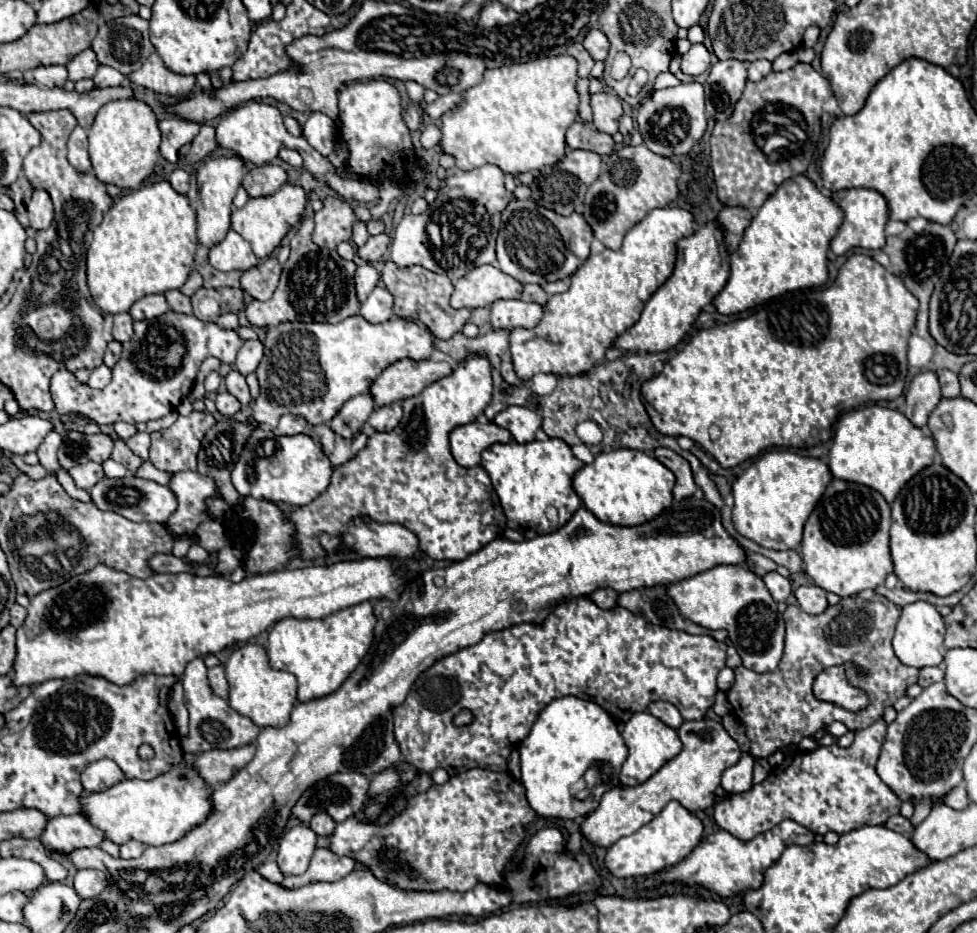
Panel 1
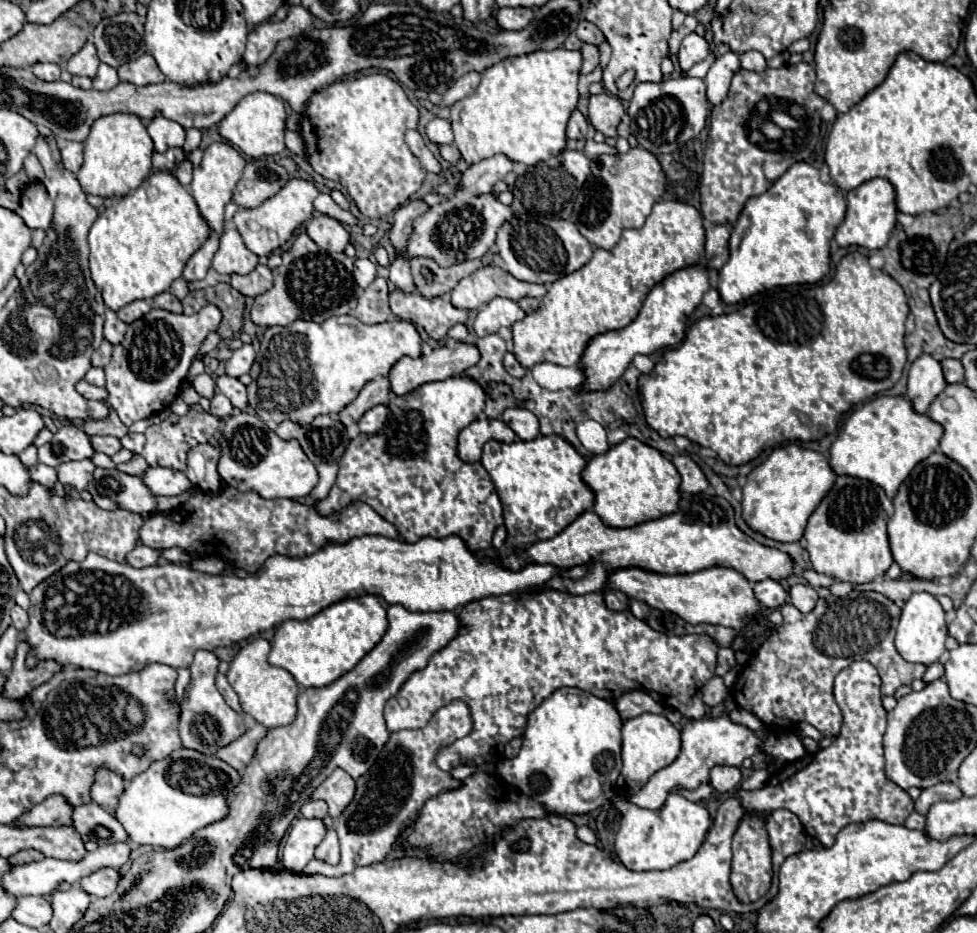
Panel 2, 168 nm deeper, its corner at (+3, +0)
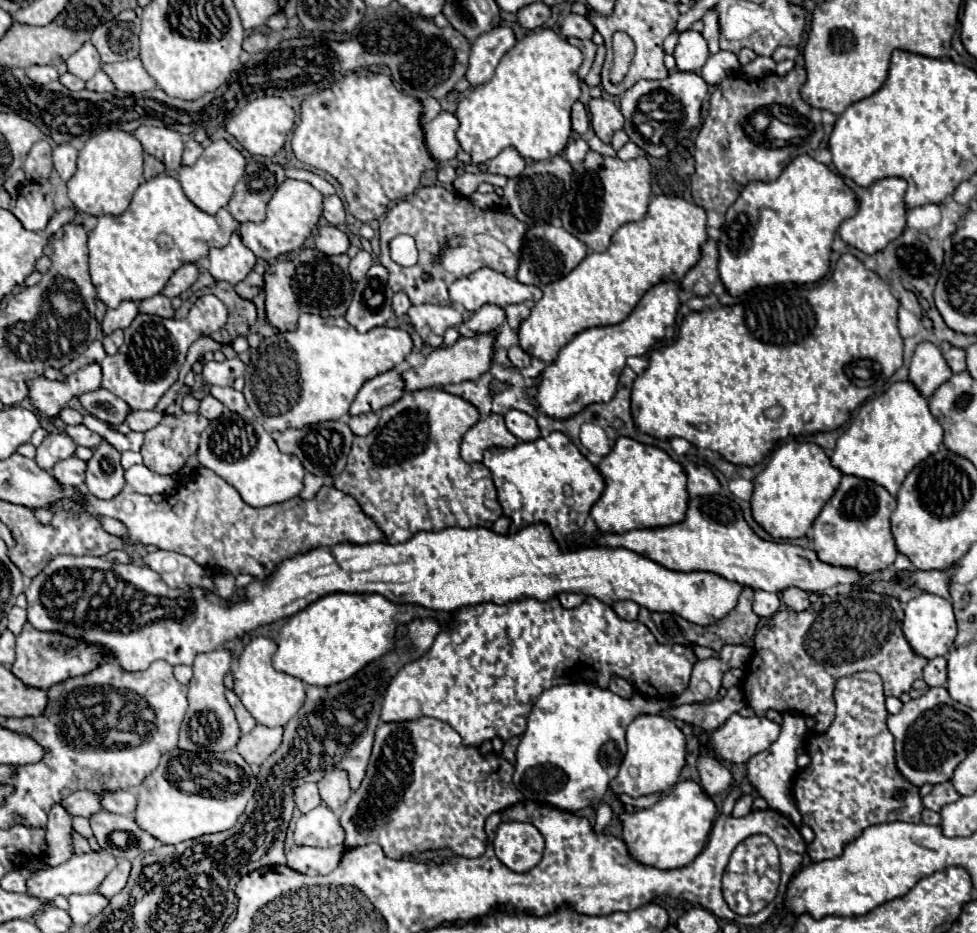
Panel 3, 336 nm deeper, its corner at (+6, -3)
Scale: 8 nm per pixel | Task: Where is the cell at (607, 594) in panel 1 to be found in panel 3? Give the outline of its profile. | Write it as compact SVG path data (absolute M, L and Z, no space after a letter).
M618 601L618 603L614 605L614 611L616 611L622 619L626 619L626 621L634 621L634 619L638 617L640 607L638 607L634 601Z

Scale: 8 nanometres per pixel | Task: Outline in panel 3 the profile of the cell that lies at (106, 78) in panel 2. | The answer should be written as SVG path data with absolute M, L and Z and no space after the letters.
M98 71L98 73L86 83L86 89L90 89L90 91L98 91L98 93L106 93L106 91L112 91L114 85L112 85L110 77L108 77L104 71Z

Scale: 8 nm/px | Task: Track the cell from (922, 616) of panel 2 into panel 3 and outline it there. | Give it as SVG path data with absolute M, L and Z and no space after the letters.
M920 593L918 597L914 597L906 603L904 613L906 613L906 617L902 623L902 631L918 655L922 655L926 659L934 659L938 655L948 653L948 649L952 647L952 643L956 639L956 617L954 617L950 601L946 601L938 595L932 595L932 593Z

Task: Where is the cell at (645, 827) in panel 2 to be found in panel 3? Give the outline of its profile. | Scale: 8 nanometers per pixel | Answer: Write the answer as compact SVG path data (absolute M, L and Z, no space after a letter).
M680 781L654 807L620 815L624 825L624 841L636 861L644 861L646 865L658 869L684 867L704 849L716 811L716 803L696 781Z

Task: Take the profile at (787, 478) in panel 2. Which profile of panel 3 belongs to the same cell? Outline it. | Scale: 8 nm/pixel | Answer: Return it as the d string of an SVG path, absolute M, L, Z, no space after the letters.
M788 441L772 453L766 469L754 479L752 515L774 539L804 537L824 503L836 491L840 479L842 471L830 463L820 445Z

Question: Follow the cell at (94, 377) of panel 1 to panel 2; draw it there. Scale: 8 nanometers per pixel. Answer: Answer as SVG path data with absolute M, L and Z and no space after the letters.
M91 368L91 370L87 372L85 380L87 380L89 384L93 384L93 386L103 388L103 386L105 386L105 372L103 372L103 368Z

